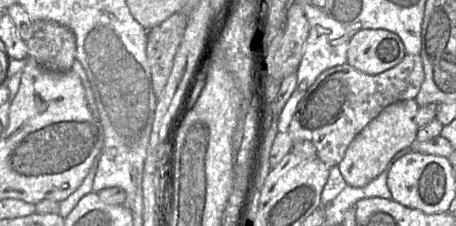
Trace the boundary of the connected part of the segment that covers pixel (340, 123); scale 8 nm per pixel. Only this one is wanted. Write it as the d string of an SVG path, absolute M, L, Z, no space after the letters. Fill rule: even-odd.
M406 54L402 61L380 74L363 73L345 63L323 71L307 89L301 99L288 128L293 142L311 141L317 150L318 158L328 167L338 166L354 138L390 104L415 99L424 81L425 73L420 55Z

